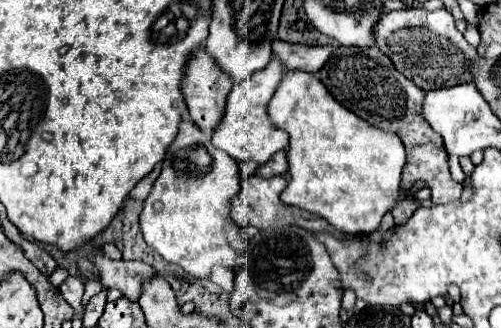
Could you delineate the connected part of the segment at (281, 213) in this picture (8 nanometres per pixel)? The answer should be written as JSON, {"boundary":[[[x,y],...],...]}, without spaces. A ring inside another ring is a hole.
{"boundary":[[[249,175],[247,179],[241,179],[241,189],[237,193],[237,197],[233,197],[231,201],[231,211],[229,211],[229,217],[231,221],[237,225],[237,227],[245,227],[245,221],[249,225],[255,225],[257,229],[267,229],[267,227],[285,227],[285,225],[299,225],[307,231],[313,231],[313,233],[341,233],[337,229],[333,229],[327,221],[319,219],[319,217],[313,217],[311,213],[305,213],[297,207],[289,207],[281,201],[281,191],[285,189],[287,185],[287,179],[285,177],[271,177],[271,179],[259,179],[255,175]]]}

